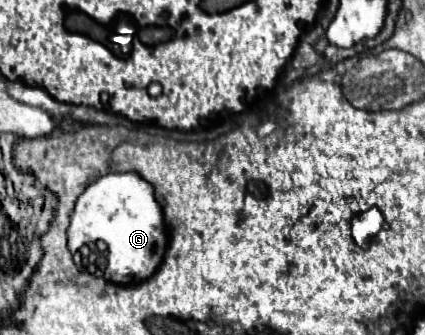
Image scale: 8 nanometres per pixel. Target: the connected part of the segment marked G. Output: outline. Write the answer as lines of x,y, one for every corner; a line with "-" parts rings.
111,172
97,178
79,196
67,228
67,240
73,254
85,246
85,242
103,240
107,244
105,278
113,284
133,286
147,280
161,264
169,244
169,230
151,184
137,172

